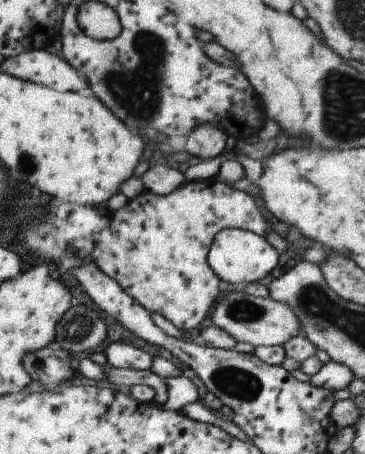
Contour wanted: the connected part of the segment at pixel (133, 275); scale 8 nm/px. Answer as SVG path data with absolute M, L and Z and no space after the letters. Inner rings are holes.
M212 178L212 180L207 182L186 181L183 186L180 186L170 195L156 195L152 192L142 192L142 194L138 194L136 198L132 198L132 200L128 202L128 206L120 208L114 212L114 218L112 218L112 222L110 222L109 226L112 236L116 236L116 238L118 238L118 244L120 244L118 248L126 248L126 252L128 252L128 258L126 258L126 260L130 260L130 256L132 256L132 260L130 260L130 262L126 262L126 264L122 262L120 266L136 266L136 270L118 270L116 262L112 262L112 248L104 248L104 250L108 250L108 254L110 254L110 256L106 256L104 260L102 260L102 258L96 258L96 266L98 266L102 272L106 272L106 275L109 278L112 278L123 290L126 290L126 293L130 294L130 296L132 296L138 304L142 304L142 307L150 314L161 314L179 331L190 332L191 330L198 328L198 326L200 326L200 324L208 318L208 314L210 314L215 306L215 301L219 298L220 280L218 279L218 276L216 276L216 274L214 274L214 272L209 268L209 265L207 264L207 255L215 236L225 229L249 231L253 234L266 238L266 235L271 231L271 225L266 221L266 218L264 218L264 214L258 210L258 206L256 206L256 202L254 202L254 198L252 198L252 196L249 196L246 192L242 192L242 190L233 188L228 183L217 181L216 178Z

